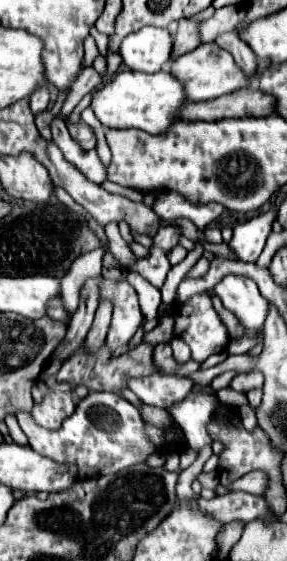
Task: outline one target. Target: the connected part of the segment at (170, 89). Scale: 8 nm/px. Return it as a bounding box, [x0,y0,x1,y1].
[89,70,183,134]

